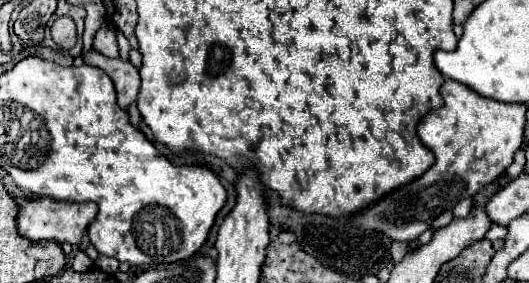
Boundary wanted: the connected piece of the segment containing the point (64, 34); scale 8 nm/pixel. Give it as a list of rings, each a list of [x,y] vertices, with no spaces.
[[[56,17],[50,31],[52,31],[54,43],[58,43],[64,49],[74,47],[74,43],[76,43],[76,25],[70,17]]]

